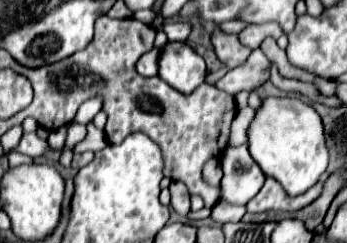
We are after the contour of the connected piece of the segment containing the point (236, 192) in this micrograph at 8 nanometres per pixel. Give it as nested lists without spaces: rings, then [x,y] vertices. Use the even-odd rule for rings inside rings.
[[[247,146],[225,148],[221,154],[223,178],[221,178],[221,200],[229,204],[247,204],[263,186],[265,174],[249,156]]]

